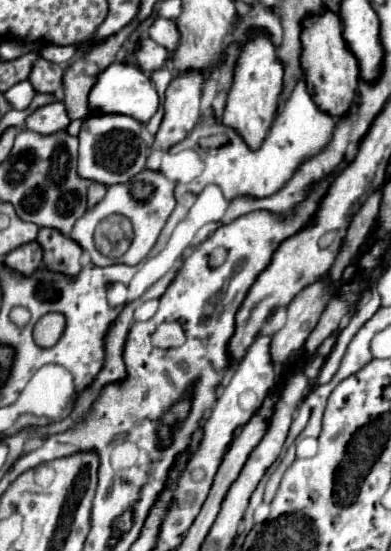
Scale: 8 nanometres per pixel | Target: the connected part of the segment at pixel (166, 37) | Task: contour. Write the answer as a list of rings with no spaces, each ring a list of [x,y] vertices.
[[[157,18],[149,28],[149,36],[169,52],[173,52],[175,46],[179,44],[179,30],[173,24],[173,20],[167,18]]]

